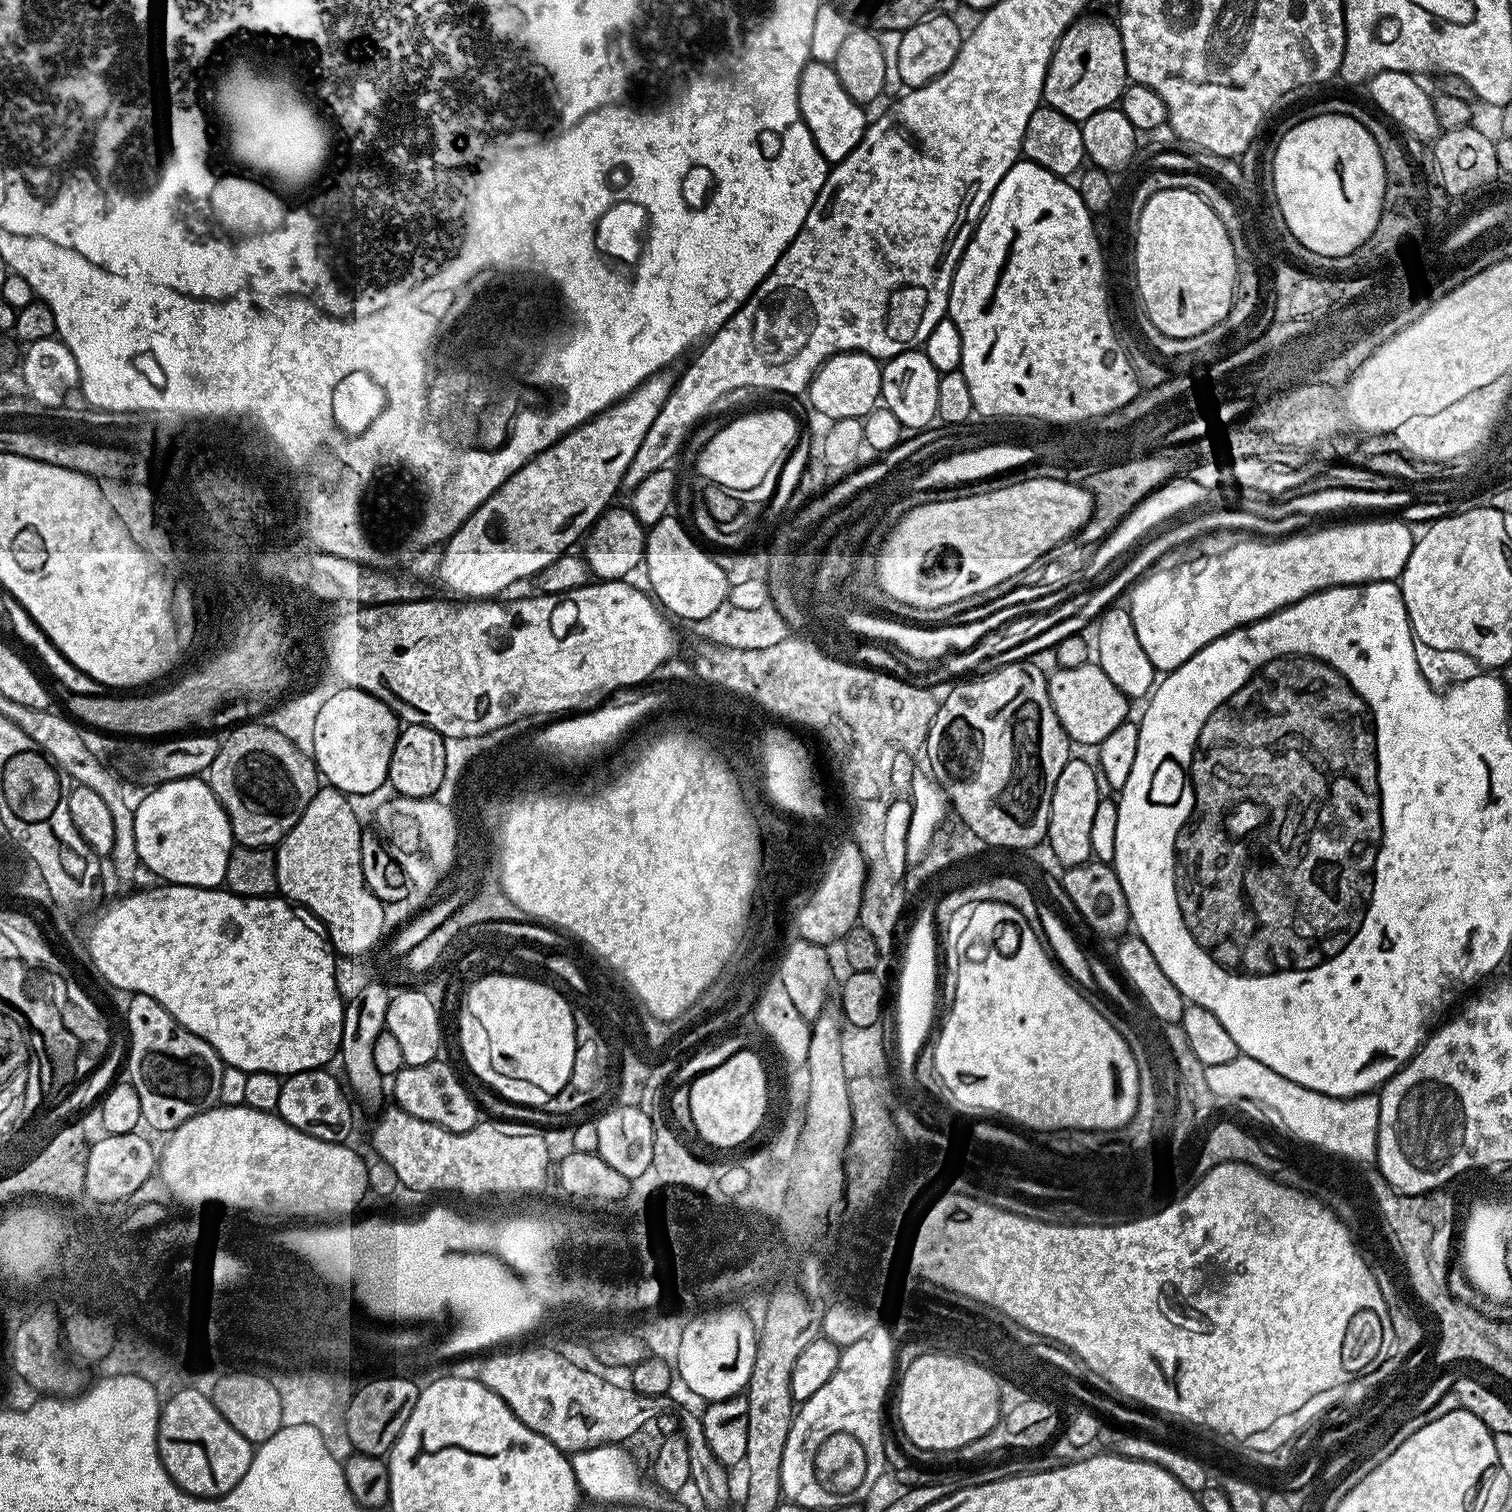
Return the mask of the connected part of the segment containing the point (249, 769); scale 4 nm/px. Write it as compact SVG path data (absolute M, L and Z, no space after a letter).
M248 722L233 727L236 729L220 740L220 749L208 768L206 779L218 802L226 810L233 841L242 848L271 849L284 839L285 834L296 825L298 818L302 818L306 806L310 806L310 798L314 798L316 789L321 787L322 780L311 755L294 746L290 738L278 734L278 730L269 728L267 723L246 723Z

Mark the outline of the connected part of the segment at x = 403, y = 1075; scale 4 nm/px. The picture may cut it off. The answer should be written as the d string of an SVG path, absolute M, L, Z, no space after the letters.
M437 1058L431 1060L428 1064L422 1066L405 1066L396 1073L390 1084L390 1096L394 1099L395 1107L401 1108L406 1114L426 1122L427 1124L436 1124L440 1128L445 1128L450 1132L465 1132L470 1130L481 1119L480 1112L476 1109L476 1104L472 1101L470 1093L464 1089L462 1081L456 1077L456 1072L448 1064L443 1064L443 1059Z

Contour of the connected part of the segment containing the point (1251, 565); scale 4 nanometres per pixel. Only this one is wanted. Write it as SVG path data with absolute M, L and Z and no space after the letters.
M1360 520L1357 524L1332 524L1329 528L1301 531L1283 538L1242 538L1217 552L1205 556L1192 556L1173 568L1152 570L1136 581L1130 589L1132 601L1126 604L1132 613L1134 631L1146 658L1155 666L1157 673L1173 672L1198 650L1210 646L1218 638L1230 634L1236 628L1258 622L1276 612L1288 608L1294 602L1315 592L1351 584L1369 584L1383 580L1399 581L1402 570L1412 553L1414 532L1404 520Z

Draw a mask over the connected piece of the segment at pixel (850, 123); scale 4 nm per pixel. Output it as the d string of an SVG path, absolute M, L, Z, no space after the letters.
M809 59L799 69L796 93L804 127L810 130L821 158L832 166L841 164L852 153L854 146L858 146L858 142L864 137L864 131L868 129L870 116L864 113L867 111L846 92L831 63Z

